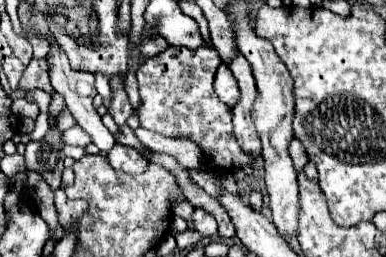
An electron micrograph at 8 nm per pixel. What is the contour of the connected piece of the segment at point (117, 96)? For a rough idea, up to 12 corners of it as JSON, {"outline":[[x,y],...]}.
{"outline":[[111,79],[108,112],[118,125],[126,125],[134,109],[122,79]]}

